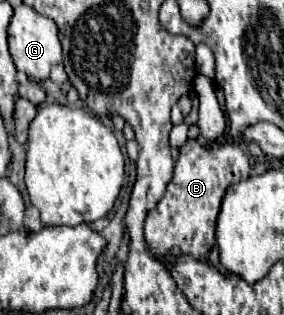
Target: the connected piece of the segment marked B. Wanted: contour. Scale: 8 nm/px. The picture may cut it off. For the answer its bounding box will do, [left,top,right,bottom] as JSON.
[145,140,251,266]

